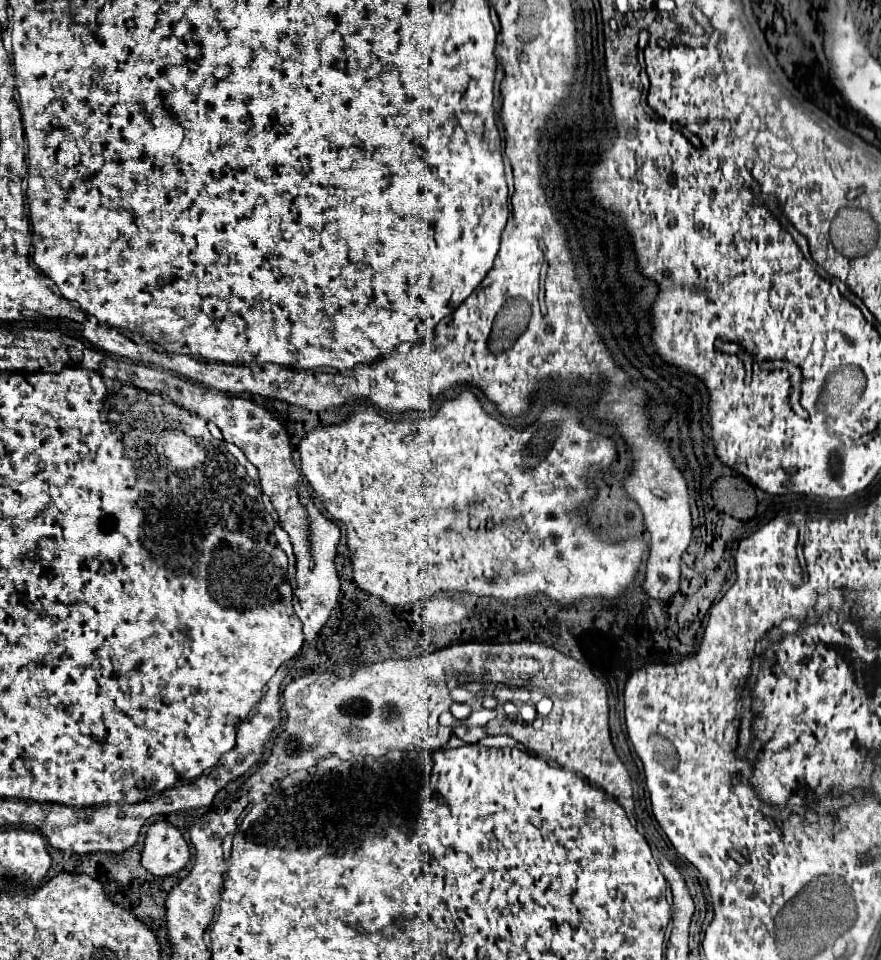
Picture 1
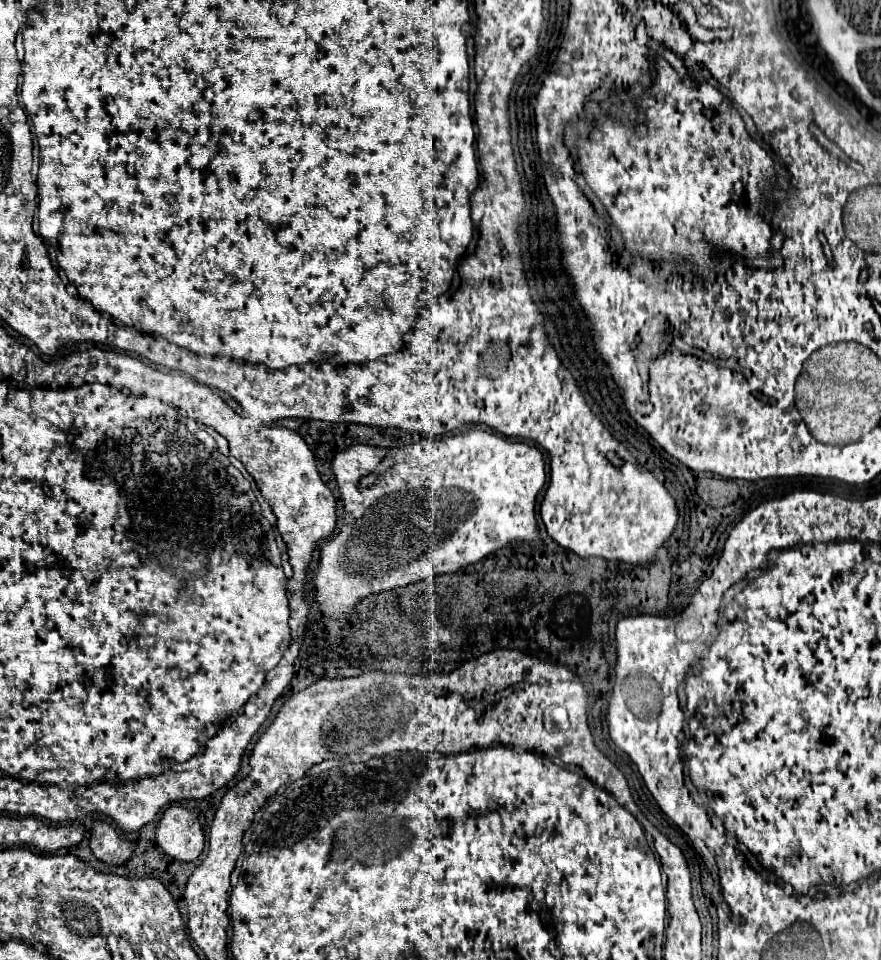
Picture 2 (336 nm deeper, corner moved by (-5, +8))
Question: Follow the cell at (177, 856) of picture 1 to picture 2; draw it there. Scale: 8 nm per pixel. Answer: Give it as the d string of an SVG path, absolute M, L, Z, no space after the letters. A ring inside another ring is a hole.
M170 805L156 827L156 841L166 855L178 861L194 861L204 849L204 833L198 815L180 805Z

